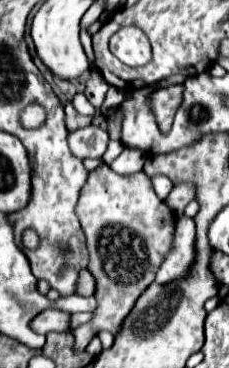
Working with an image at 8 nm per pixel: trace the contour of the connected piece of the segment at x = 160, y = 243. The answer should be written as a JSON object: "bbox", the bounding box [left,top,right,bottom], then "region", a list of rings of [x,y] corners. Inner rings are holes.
{"bbox":[74,162,176,350],"region":[[[104,162],[90,172],[80,190],[76,212],[86,234],[90,258],[88,272],[96,280],[94,296],[98,300],[92,320],[74,330],[74,348],[82,350],[100,330],[118,334],[122,320],[128,316],[138,296],[154,282],[154,274],[172,246],[176,214],[158,200],[150,178],[144,172],[120,176]]]}

